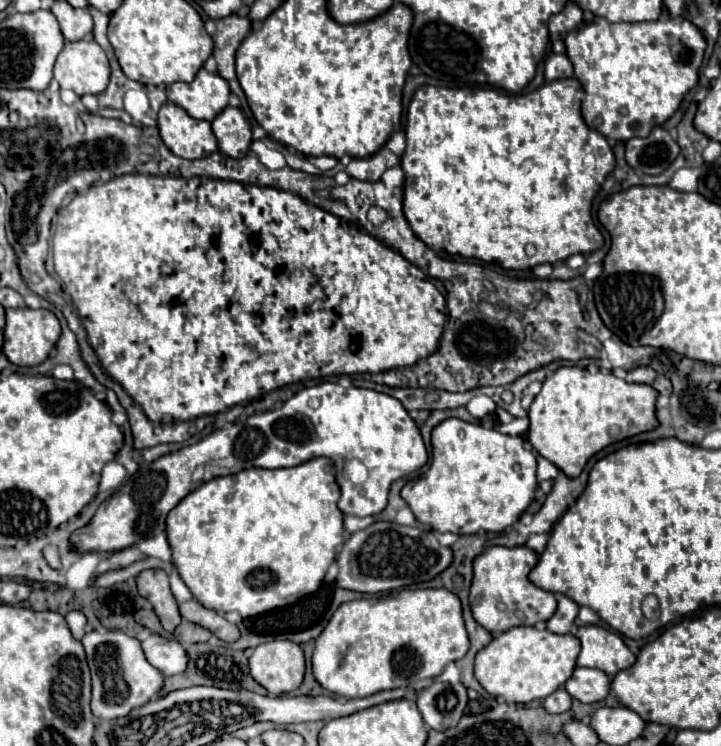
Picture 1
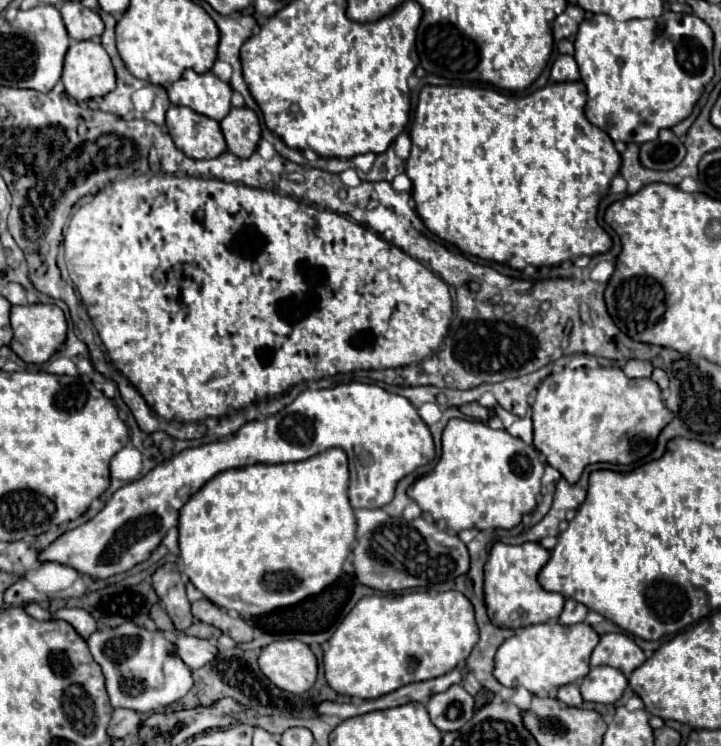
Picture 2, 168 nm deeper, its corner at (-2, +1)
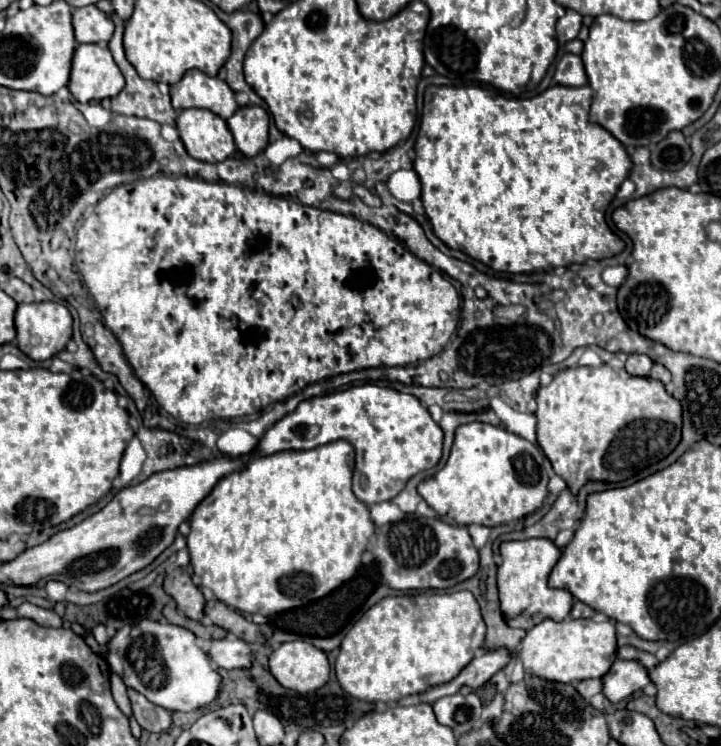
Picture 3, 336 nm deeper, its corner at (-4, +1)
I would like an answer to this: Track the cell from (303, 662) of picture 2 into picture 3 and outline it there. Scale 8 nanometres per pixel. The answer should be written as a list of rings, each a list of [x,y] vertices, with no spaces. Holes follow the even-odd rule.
[[[305,641],[283,643],[269,657],[269,671],[287,689],[311,693],[329,681],[327,655]]]

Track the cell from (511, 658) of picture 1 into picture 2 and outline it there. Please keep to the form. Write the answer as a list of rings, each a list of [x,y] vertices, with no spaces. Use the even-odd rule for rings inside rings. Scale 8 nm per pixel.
[[[549,621],[521,627],[497,649],[493,677],[505,687],[525,687],[533,695],[547,695],[549,691],[567,683],[575,683],[589,673],[589,653],[597,641],[599,635],[587,623],[565,627],[557,621]]]

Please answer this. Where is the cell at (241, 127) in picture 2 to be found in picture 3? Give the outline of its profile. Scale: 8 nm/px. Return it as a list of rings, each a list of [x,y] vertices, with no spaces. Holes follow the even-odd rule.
[[[245,105],[235,111],[227,125],[235,137],[237,149],[245,157],[259,155],[269,143],[269,113],[257,105]]]

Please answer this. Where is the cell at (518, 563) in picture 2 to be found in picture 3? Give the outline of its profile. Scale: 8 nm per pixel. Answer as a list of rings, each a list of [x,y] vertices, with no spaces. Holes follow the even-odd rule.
[[[547,539],[507,541],[507,543],[501,543],[499,549],[501,549],[503,563],[499,565],[499,571],[497,571],[497,583],[499,583],[499,601],[501,601],[505,621],[513,627],[517,621],[523,621],[515,617],[519,617],[525,611],[527,611],[525,629],[537,625],[543,619],[553,619],[553,621],[567,619],[573,607],[573,595],[569,591],[557,591],[547,585],[549,573],[561,557],[561,549]]]

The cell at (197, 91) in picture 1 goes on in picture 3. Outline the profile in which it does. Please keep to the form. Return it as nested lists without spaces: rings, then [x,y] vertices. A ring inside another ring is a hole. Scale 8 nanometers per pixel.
[[[191,69],[183,79],[171,85],[171,99],[175,111],[179,109],[209,109],[221,119],[229,119],[237,111],[235,93],[219,77],[209,77],[199,69]]]

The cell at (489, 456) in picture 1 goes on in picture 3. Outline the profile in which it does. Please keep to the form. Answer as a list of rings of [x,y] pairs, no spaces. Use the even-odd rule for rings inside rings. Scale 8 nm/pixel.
[[[473,421],[473,423],[461,425],[455,431],[453,449],[445,467],[439,469],[433,477],[421,481],[417,491],[427,501],[429,507],[433,507],[441,517],[447,517],[457,525],[477,523],[477,525],[495,527],[501,523],[519,521],[525,515],[531,515],[533,511],[537,511],[547,497],[547,481],[549,481],[547,459],[535,443],[529,443],[527,439],[513,435],[503,427]]]

